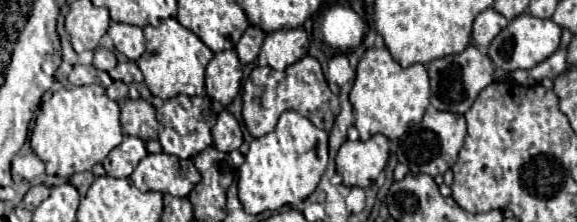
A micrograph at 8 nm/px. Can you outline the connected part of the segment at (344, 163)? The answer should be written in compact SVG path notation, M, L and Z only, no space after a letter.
M382 134L372 136L366 142L346 142L336 156L336 172L342 176L342 184L352 188L368 188L380 176L388 162L390 140Z

